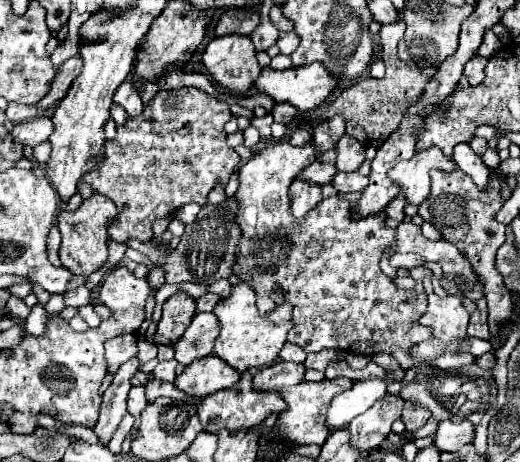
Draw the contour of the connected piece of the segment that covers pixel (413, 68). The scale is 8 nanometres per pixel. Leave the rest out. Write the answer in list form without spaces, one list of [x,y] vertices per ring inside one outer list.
[[[399,16],[399,20],[395,20],[395,24],[385,24],[379,30],[379,38],[381,38],[381,46],[383,46],[383,62],[387,66],[387,72],[381,80],[359,80],[355,82],[351,88],[345,88],[335,102],[331,104],[331,108],[327,110],[327,114],[323,116],[323,120],[341,114],[347,122],[347,136],[353,136],[355,140],[359,140],[365,146],[375,146],[379,148],[391,132],[395,132],[395,128],[399,126],[399,120],[403,118],[403,112],[411,106],[419,102],[419,96],[423,96],[423,88],[427,84],[427,80],[431,80],[429,76],[423,74],[423,70],[417,64],[409,64],[397,58],[397,42],[405,32],[405,22]]]

